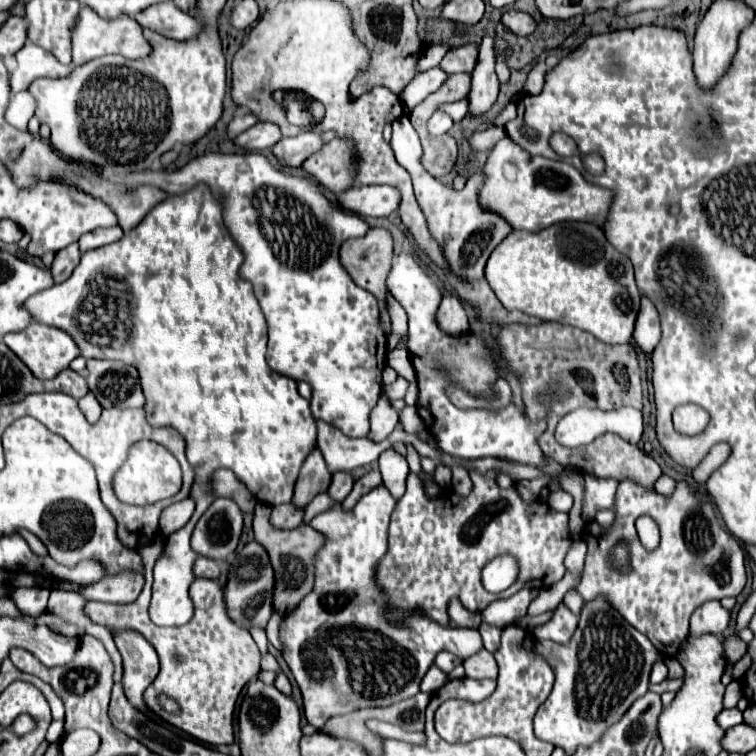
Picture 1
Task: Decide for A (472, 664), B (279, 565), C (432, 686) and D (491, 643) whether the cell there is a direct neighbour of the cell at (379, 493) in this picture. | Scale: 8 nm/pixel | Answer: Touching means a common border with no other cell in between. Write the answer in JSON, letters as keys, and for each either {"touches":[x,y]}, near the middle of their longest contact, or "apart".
{"A":{"touches":[472,654]},"B":{"touches":[314,568]},"C":{"touches":[424,676]},"D":{"touches":[481,638]}}

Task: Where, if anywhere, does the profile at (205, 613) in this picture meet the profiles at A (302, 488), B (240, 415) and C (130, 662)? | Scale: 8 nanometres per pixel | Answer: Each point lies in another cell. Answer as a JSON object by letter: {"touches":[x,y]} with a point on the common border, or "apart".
{"A":"apart","B":{"touches":[151,597]},"C":{"touches":[157,658]}}

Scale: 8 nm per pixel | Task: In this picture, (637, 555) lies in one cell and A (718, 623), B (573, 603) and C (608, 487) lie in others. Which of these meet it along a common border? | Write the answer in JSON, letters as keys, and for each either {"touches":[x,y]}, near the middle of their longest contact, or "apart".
{"A":{"touches":[695,609]},"B":{"touches":[580,594]},"C":{"touches":[614,496]}}

